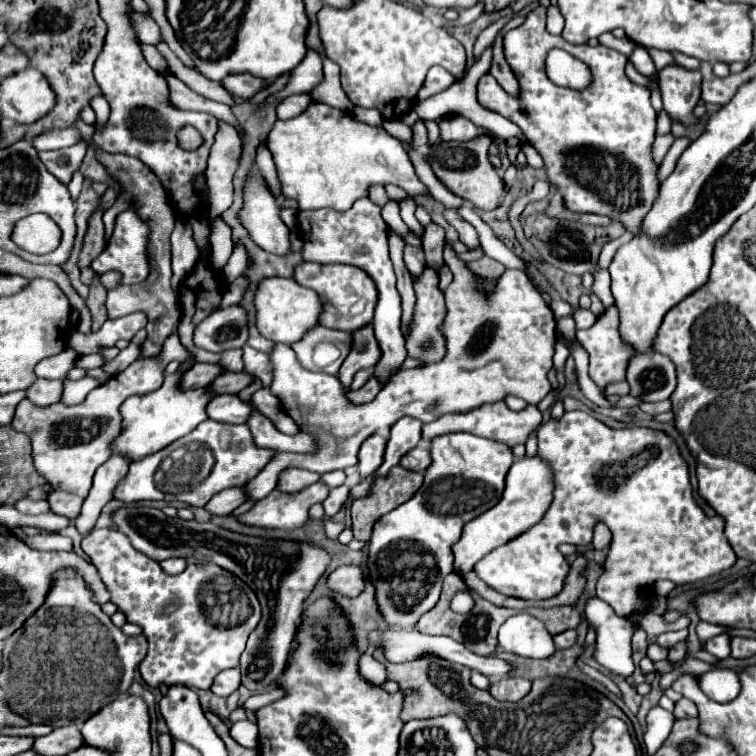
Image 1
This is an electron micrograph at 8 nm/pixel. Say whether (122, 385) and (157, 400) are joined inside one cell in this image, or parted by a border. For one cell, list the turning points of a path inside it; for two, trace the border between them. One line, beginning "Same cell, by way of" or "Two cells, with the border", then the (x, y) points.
Two cells, with the border (113, 441), (121, 430), (121, 405), (133, 395), (146, 395), (151, 393), (151, 391), (159, 389), (164, 383), (164, 376)

